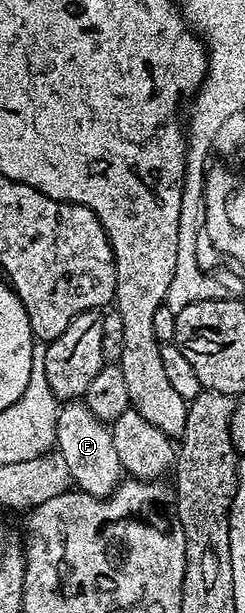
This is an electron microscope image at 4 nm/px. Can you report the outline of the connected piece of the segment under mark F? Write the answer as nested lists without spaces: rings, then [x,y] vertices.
[[[69,400],[57,412],[56,453],[67,460],[72,485],[96,498],[108,498],[123,478],[119,455],[115,453],[113,431],[85,407],[84,401]]]

